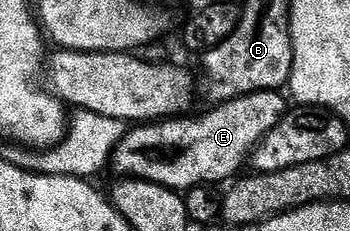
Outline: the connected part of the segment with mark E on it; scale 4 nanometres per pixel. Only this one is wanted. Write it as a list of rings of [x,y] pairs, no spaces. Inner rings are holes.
[[[254,91],[251,95],[242,95],[239,99],[230,99],[228,103],[212,106],[210,108],[212,111],[207,111],[204,115],[197,116],[196,119],[171,117],[166,121],[152,121],[146,125],[136,126],[134,129],[128,130],[124,134],[123,140],[117,145],[113,156],[113,168],[115,167],[116,176],[160,183],[162,187],[169,187],[180,193],[202,183],[222,184],[222,179],[230,180],[242,172],[239,170],[242,169],[243,163],[245,167],[255,146],[287,114],[289,104],[281,96],[279,91]]]

